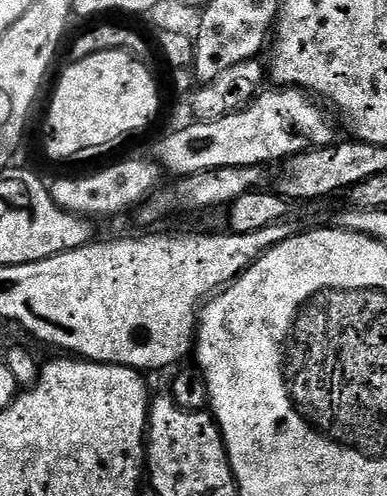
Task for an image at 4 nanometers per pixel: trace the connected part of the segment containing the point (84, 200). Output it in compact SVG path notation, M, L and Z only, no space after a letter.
M122 160L103 172L94 172L91 176L80 177L79 180L58 180L49 185L49 190L57 204L78 216L118 216L129 208L130 211L137 209L138 205L159 187L158 179L164 176L164 172L151 160Z

